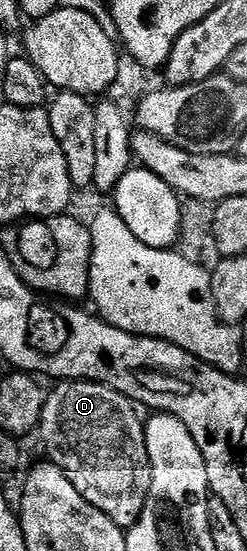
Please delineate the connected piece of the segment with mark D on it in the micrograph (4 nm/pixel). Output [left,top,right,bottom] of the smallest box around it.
[38,380,152,530]

